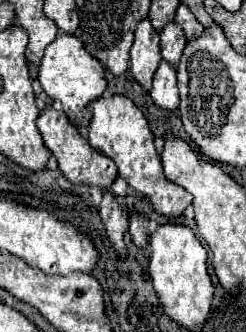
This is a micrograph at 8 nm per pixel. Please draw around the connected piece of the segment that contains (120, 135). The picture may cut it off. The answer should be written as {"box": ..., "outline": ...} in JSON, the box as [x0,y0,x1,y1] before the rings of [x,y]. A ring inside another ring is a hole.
{"box":[88,94,192,216],"outline":[[[114,94],[110,98],[96,98],[88,104],[88,112],[92,114],[90,126],[88,126],[88,142],[92,148],[100,148],[100,152],[108,154],[116,166],[120,176],[126,178],[126,182],[138,190],[142,196],[146,196],[154,210],[158,210],[164,216],[180,216],[184,208],[192,202],[192,194],[188,194],[180,184],[170,182],[162,172],[160,156],[156,154],[152,132],[148,128],[148,122],[142,114],[142,110],[126,96]]]}

